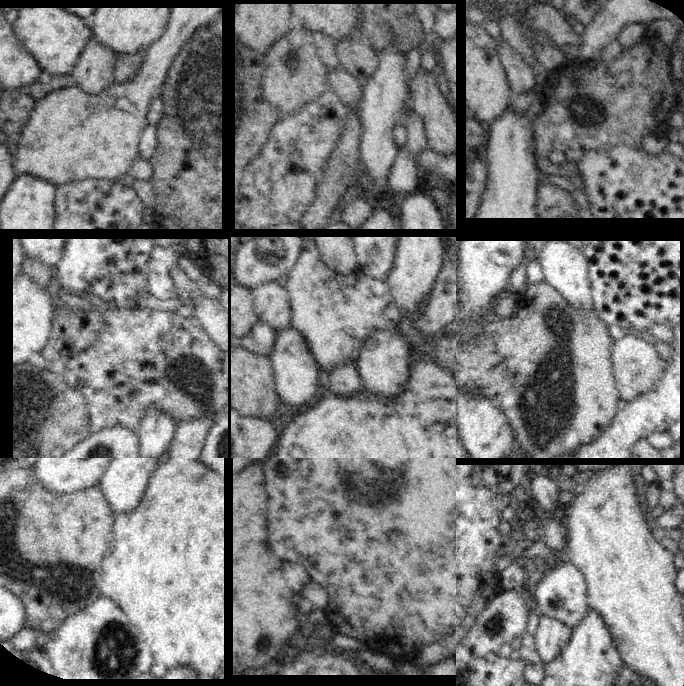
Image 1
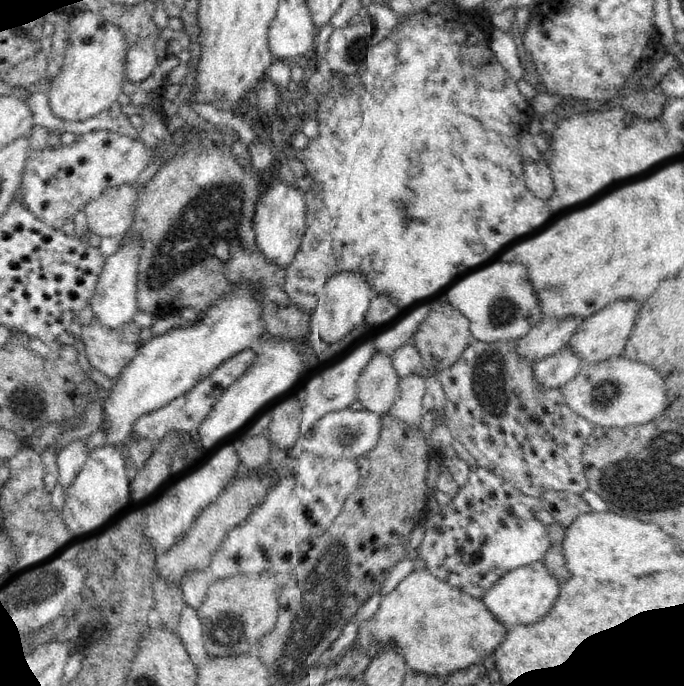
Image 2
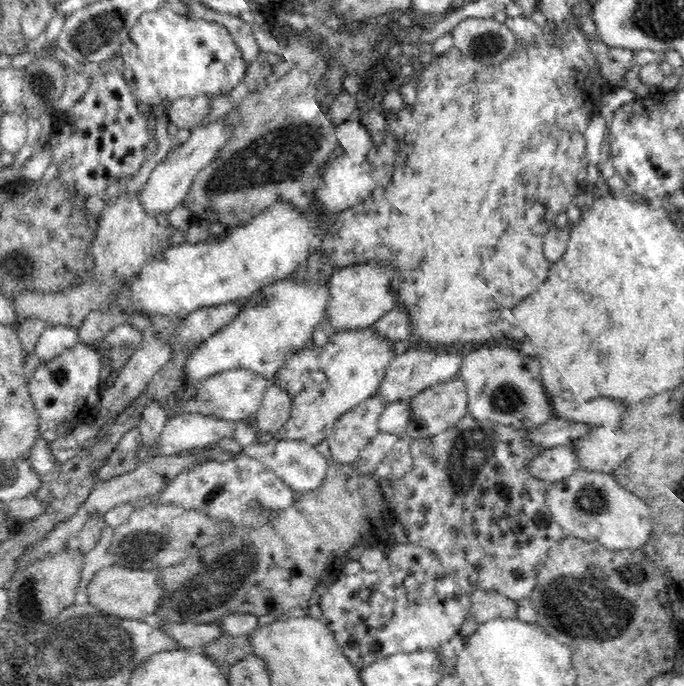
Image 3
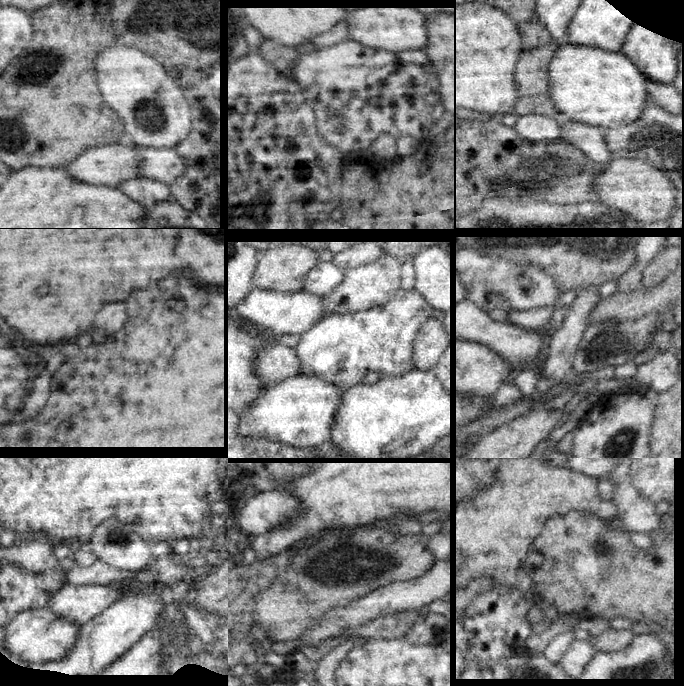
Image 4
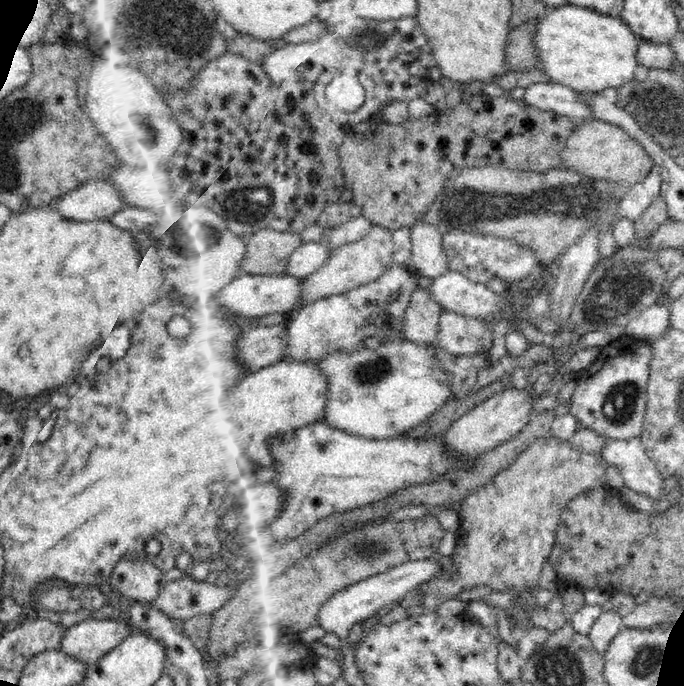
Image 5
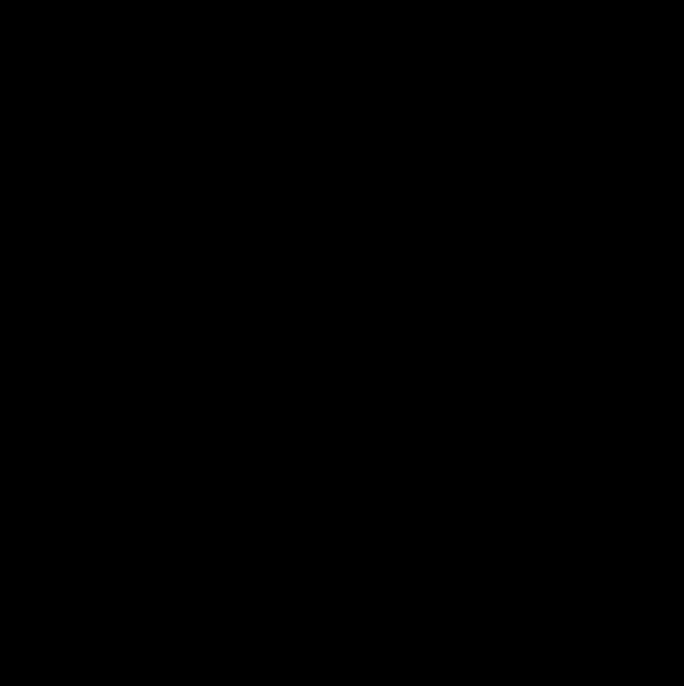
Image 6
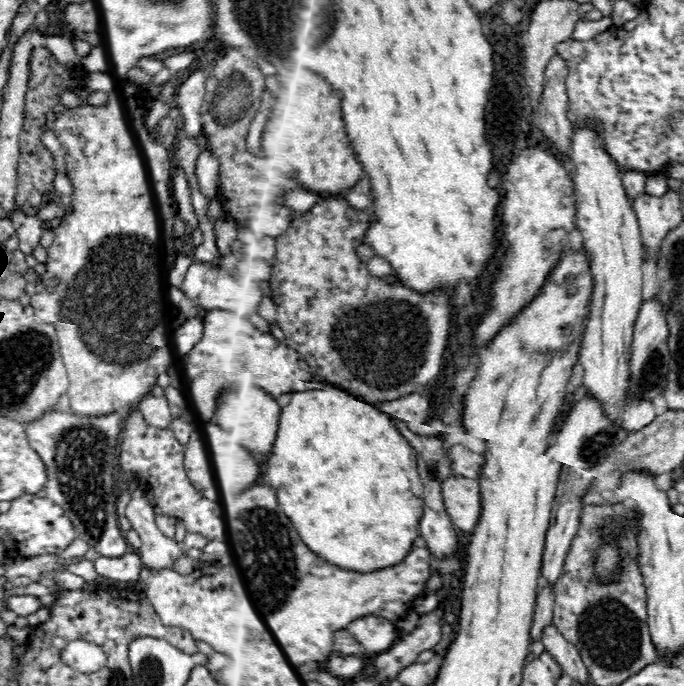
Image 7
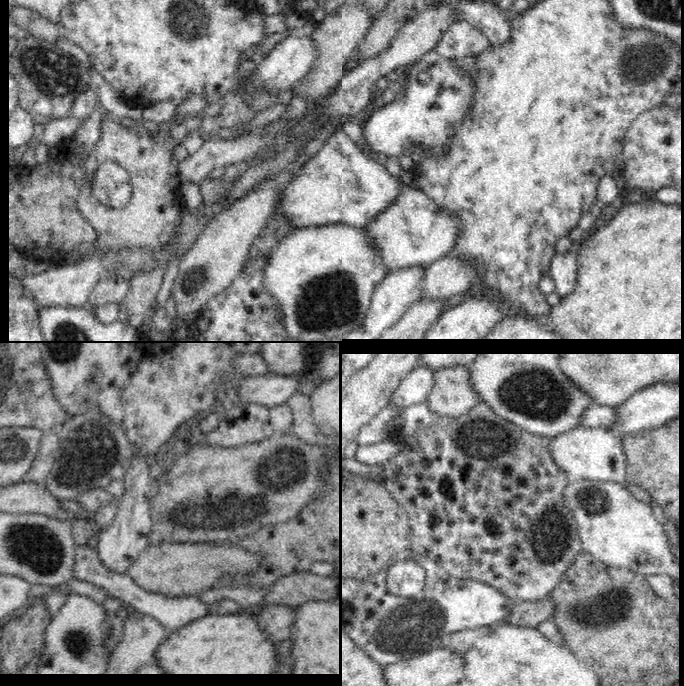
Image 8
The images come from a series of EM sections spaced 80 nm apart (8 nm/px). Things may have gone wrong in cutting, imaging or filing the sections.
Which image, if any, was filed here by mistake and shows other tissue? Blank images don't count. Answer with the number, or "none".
7

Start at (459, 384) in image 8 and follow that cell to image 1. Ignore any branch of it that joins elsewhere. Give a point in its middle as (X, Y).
(248, 383)

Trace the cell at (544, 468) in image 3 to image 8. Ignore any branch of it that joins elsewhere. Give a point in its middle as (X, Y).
(599, 454)

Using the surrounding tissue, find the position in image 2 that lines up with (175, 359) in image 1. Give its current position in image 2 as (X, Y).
(489, 417)

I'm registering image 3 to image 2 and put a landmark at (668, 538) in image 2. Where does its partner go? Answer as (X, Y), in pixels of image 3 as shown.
(569, 668)

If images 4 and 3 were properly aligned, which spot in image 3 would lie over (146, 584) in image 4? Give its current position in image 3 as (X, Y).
(440, 8)

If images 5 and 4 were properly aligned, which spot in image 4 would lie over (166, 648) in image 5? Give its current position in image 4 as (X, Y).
(145, 622)

